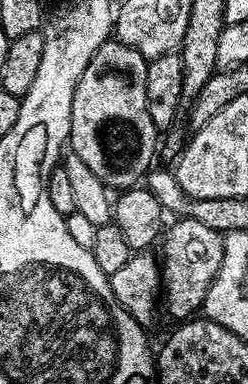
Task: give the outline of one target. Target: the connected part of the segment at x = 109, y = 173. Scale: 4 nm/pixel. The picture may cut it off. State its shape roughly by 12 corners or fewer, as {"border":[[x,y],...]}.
{"border":[[102,43],[72,94],[69,151],[110,190],[155,163],[147,63]]}

